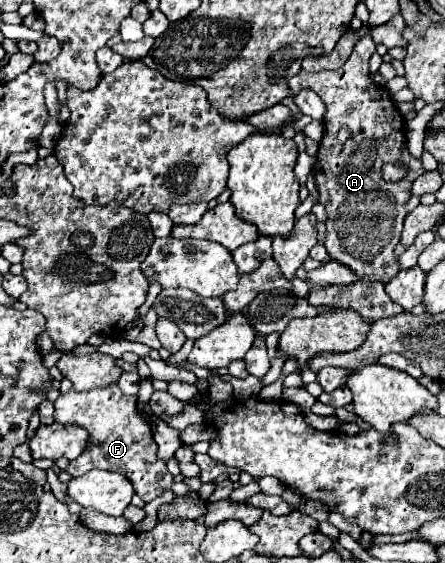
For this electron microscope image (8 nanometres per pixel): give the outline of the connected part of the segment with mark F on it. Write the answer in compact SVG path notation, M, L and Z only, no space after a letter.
M109 385L107 389L93 389L87 393L69 389L55 401L53 417L57 423L77 423L87 427L91 433L91 441L85 451L77 459L69 461L66 471L72 477L81 476L91 469L123 473L133 483L135 493L147 503L163 495L163 491L173 485L173 475L167 471L165 461L159 461L155 455L157 443L153 441L151 423L141 419L135 395L123 395L117 385Z

